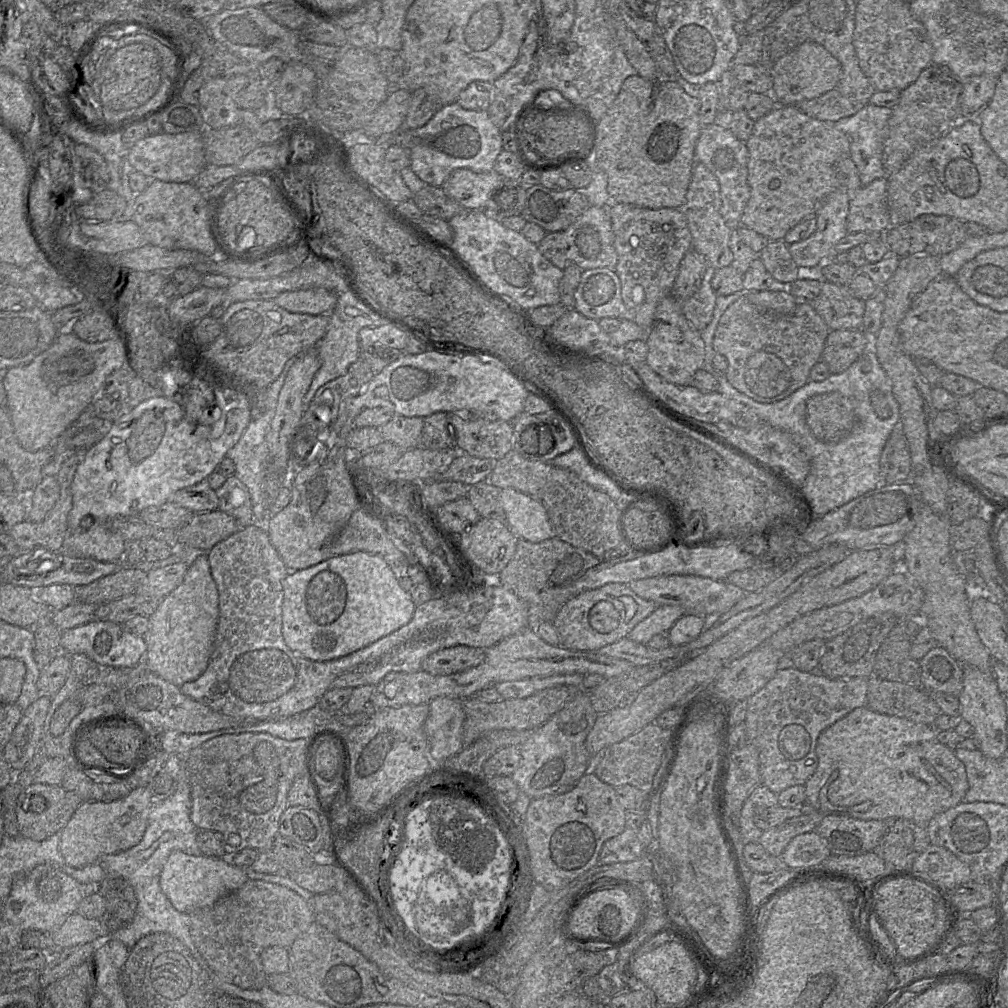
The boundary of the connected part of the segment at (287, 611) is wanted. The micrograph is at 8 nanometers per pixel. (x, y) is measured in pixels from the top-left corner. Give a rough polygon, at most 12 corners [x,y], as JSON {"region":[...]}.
{"region":[[378,555],[289,574],[281,634],[325,662],[410,622]]}

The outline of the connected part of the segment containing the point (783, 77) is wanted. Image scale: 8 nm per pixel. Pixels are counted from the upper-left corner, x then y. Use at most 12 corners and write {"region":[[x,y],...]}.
{"region":[[804,42],[771,68],[777,105],[795,106],[832,90],[839,61]]}

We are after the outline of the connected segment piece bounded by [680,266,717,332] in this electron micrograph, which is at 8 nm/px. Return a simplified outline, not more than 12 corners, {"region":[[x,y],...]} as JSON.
{"region":[[708,266],[699,290],[680,301],[691,326],[701,332],[716,303]]}

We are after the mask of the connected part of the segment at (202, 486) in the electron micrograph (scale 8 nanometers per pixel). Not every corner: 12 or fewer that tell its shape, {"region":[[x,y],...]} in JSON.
{"region":[[206,481],[172,494],[168,502],[193,513],[217,509]]}

